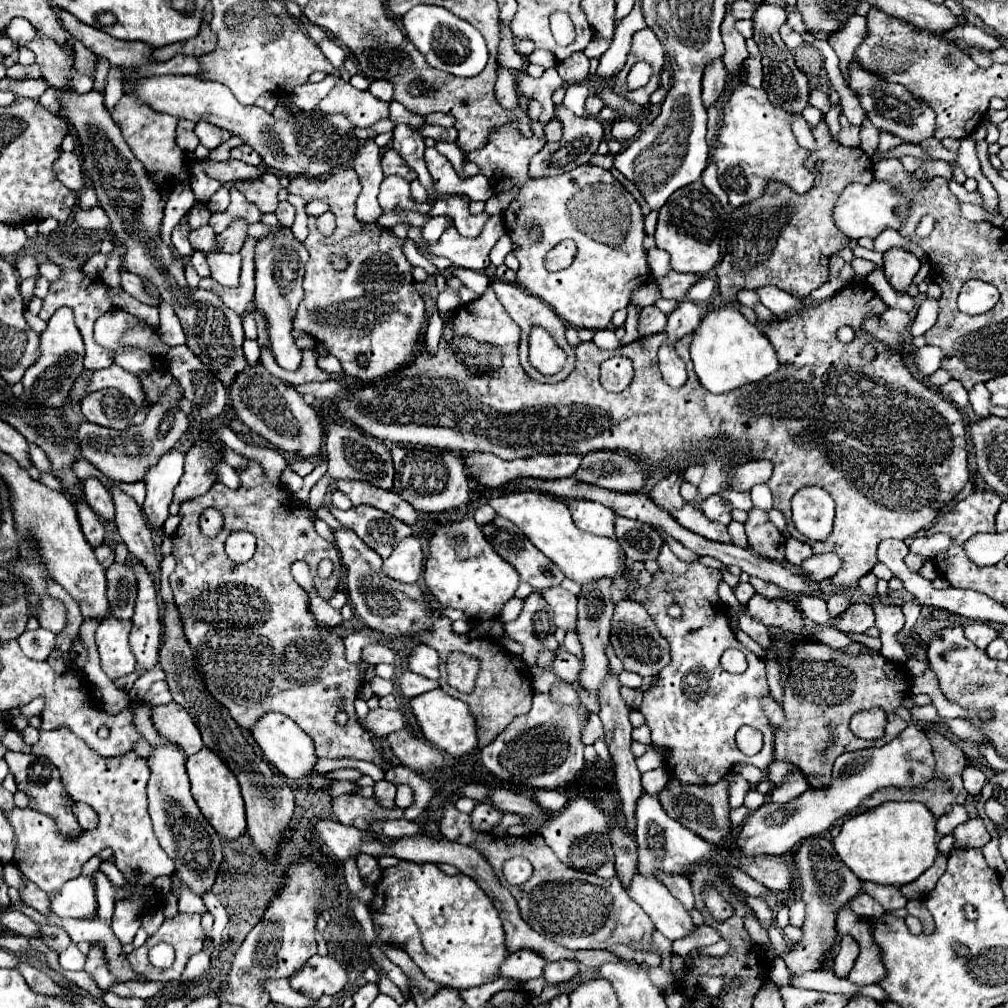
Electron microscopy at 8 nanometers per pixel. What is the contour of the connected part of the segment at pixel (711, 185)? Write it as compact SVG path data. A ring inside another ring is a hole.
M710 161L710 165L704 169L704 173L702 173L702 183L704 183L704 187L708 187L708 189L720 199L720 203L728 209L728 195L724 193L724 189L722 189L720 183L718 183L718 169L716 169L714 161Z

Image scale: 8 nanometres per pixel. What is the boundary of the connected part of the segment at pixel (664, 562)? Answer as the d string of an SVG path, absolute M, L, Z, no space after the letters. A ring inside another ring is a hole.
M666 543L660 547L658 563L662 573L656 573L656 583L648 587L652 599L646 609L670 643L672 661L660 671L656 689L644 693L640 705L640 713L652 731L654 747L666 753L666 765L682 785L714 785L736 763L768 769L774 761L774 731L762 709L762 699L770 693L766 667L764 659L738 643L730 629L728 611L716 593L718 581L722 579L720 571L704 567L698 561L680 561ZM668 601L684 605L684 617L680 621L664 613ZM730 647L746 653L748 669L742 675L732 675L720 667L720 655ZM742 725L750 725L764 735L764 747L754 757L744 755L736 747L734 735Z

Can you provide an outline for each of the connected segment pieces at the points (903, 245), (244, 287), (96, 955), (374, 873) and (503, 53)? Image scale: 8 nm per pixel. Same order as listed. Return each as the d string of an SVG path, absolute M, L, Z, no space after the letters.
M886 229L884 233L880 233L880 235L874 239L874 251L886 253L886 251L890 251L890 249L904 249L904 251L914 253L918 259L924 259L924 251L922 251L922 247L920 247L916 241L910 241L910 239L902 237L898 231Z
M250 237L246 239L240 255L242 255L242 275L240 275L240 285L238 287L224 287L216 281L212 281L212 277L204 277L200 281L200 287L202 289L208 289L208 291L214 291L216 295L220 295L220 299L230 307L234 309L238 315L242 315L248 307L248 303L252 301L252 295L254 295L254 249L256 249L256 243L258 239Z
M92 946L87 954L84 970L92 975L100 989L109 989L116 984L115 980L111 978L104 953L96 946Z
M360 853L360 857L356 857L356 861L358 861L358 871L360 871L362 879L368 879L370 883L376 883L382 879L382 869L378 867L376 857Z
M502 29L502 41L498 47L498 63L512 71L524 71L528 65L528 61L520 53L516 53L512 43L512 33L508 29Z

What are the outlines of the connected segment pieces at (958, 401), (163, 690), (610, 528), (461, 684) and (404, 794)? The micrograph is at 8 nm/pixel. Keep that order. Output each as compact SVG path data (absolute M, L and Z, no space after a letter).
M956 379L948 381L946 385L942 385L940 391L942 391L942 395L944 395L946 399L950 399L958 409L964 409L964 407L970 405L970 401L968 401L968 391L966 391L966 389L960 385L960 381L956 381Z
M156 681L156 683L150 687L150 691L146 693L144 701L150 703L150 705L170 703L170 701L172 701L172 695L170 695L170 691L168 691L168 685L166 685L164 681Z
M574 499L568 507L572 511L572 519L578 529L594 535L614 537L616 513L612 513L610 507L604 507L602 503L586 501L586 499Z
M452 652L446 663L448 684L462 693L470 693L474 689L474 679L480 669L480 661L462 652Z
M398 785L398 793L396 793L396 805L406 809L412 803L412 789L410 785Z

